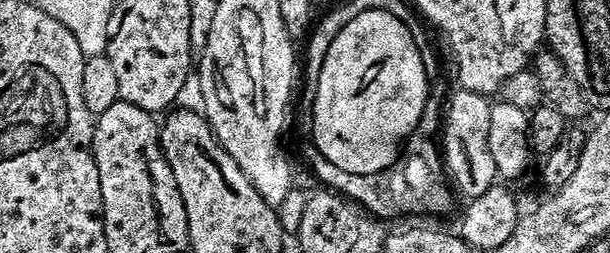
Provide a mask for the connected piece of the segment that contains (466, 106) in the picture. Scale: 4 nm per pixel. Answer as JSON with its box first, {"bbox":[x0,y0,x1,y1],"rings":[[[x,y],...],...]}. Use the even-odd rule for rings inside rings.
{"bbox":[442,88,498,200],"rings":[[[460,88],[447,97],[446,107],[442,112],[442,168],[447,179],[452,179],[451,187],[468,200],[478,198],[478,194],[490,190],[490,186],[498,180],[494,158],[490,158],[488,145],[491,109],[489,97],[483,96],[481,92]]]}

